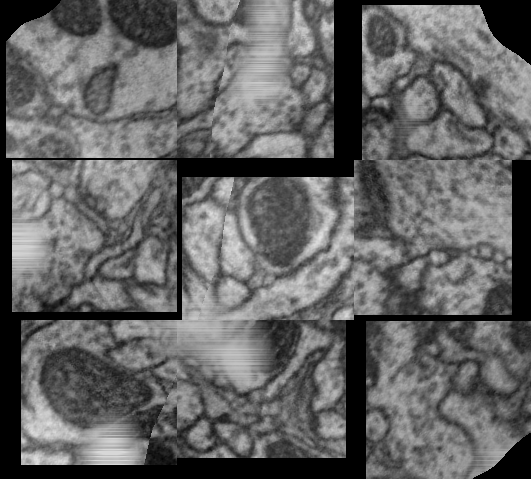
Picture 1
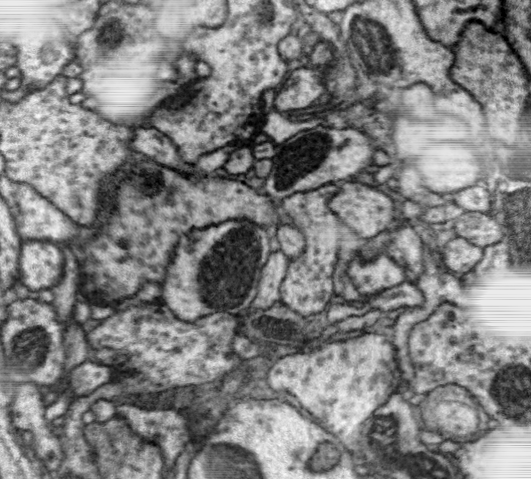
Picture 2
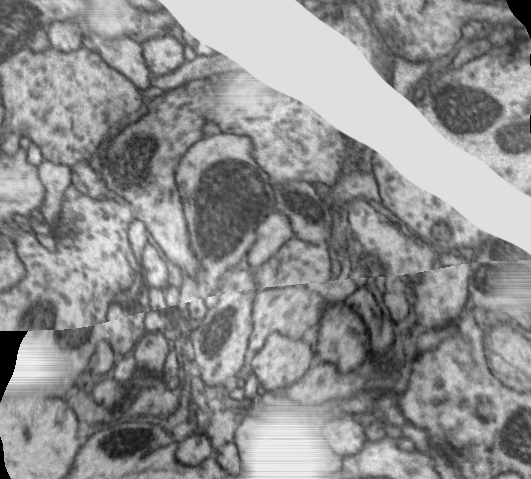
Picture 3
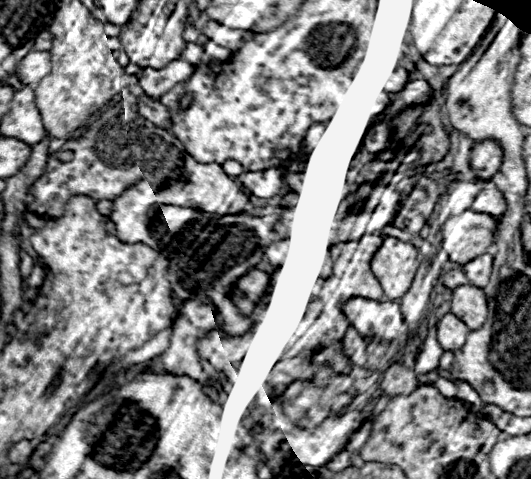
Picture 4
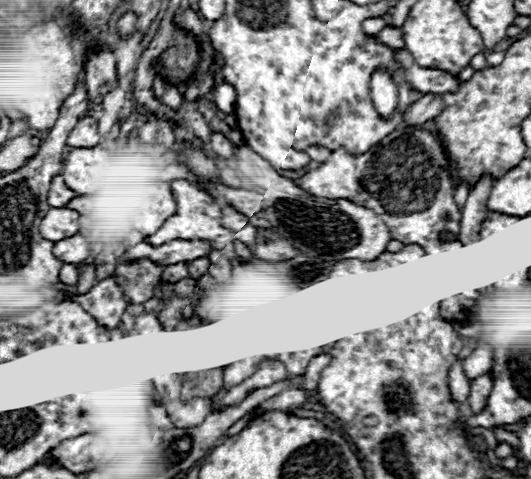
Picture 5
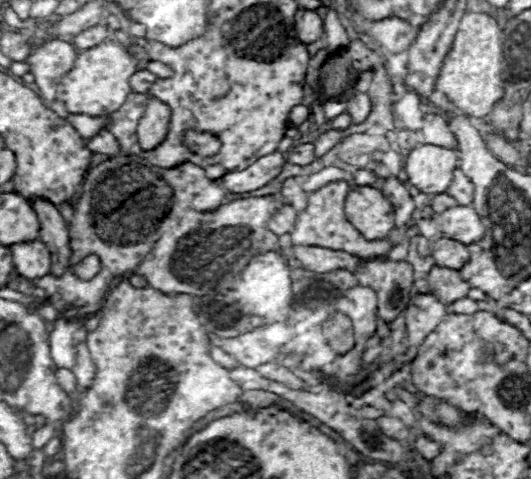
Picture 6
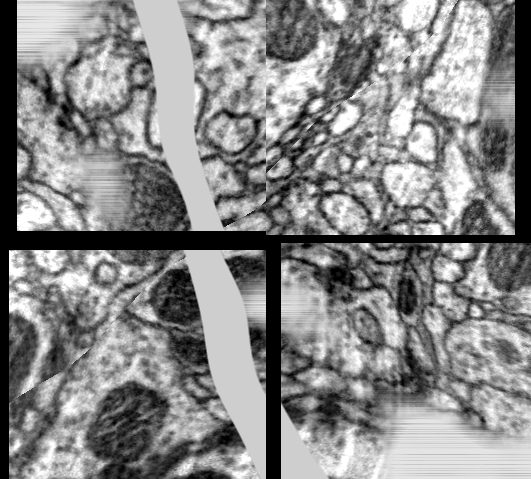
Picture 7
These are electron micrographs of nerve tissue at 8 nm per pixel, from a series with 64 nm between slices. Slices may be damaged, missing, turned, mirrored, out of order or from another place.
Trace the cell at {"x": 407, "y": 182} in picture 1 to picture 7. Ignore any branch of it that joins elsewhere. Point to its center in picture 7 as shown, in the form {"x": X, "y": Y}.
{"x": 55, "y": 150}

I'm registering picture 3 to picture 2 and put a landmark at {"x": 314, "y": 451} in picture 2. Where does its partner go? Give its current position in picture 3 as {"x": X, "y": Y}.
{"x": 431, "y": 221}

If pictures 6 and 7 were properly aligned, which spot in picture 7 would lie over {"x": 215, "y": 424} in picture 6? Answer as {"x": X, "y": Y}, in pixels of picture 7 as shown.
{"x": 199, "y": 457}

